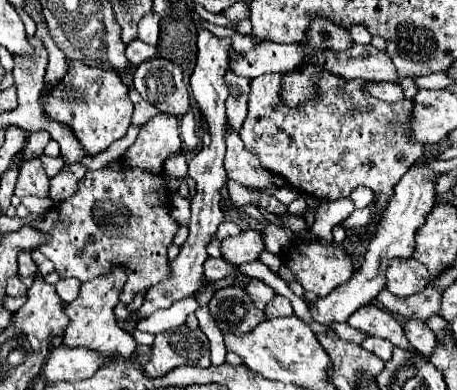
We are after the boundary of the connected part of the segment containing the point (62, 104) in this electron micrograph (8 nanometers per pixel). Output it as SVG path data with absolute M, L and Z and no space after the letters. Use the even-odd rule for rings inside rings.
M67 60L67 66L67 74L55 86L49 86L47 96L43 98L43 112L49 120L69 126L81 148L93 156L127 134L133 114L129 88L117 74L111 74L109 70L95 70L91 66L83 66L83 62L73 60Z

